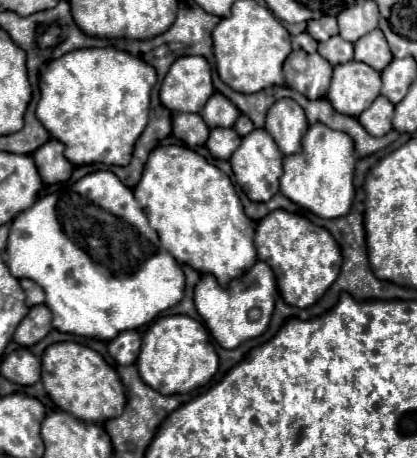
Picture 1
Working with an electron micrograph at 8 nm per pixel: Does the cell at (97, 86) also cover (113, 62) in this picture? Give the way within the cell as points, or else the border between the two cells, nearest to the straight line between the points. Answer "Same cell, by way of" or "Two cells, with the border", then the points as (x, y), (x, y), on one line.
Same cell, by way of (98, 72)

